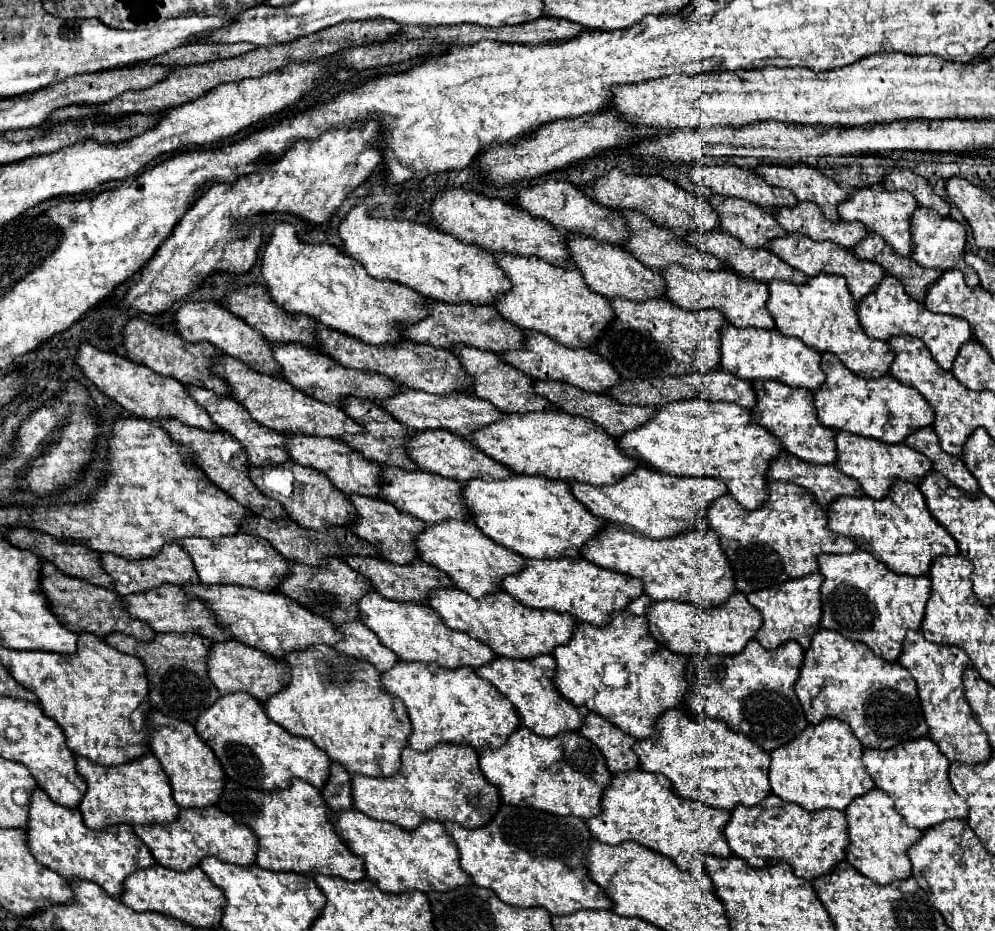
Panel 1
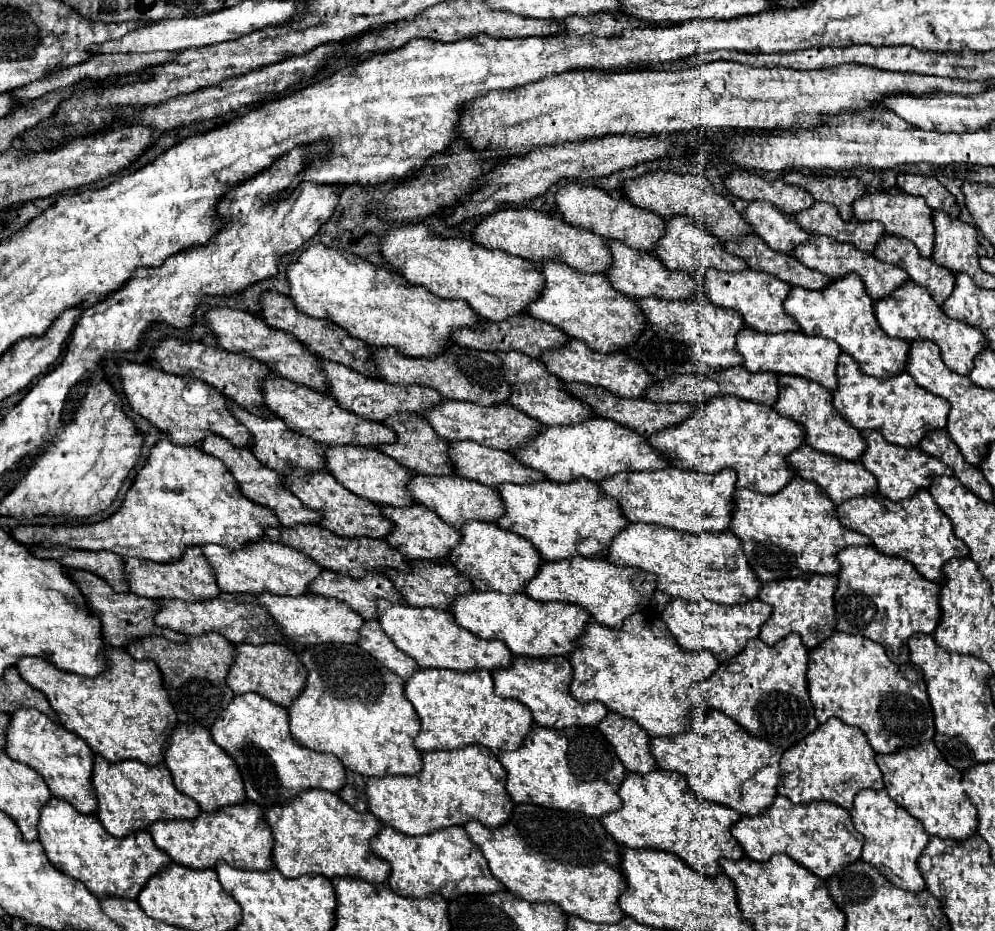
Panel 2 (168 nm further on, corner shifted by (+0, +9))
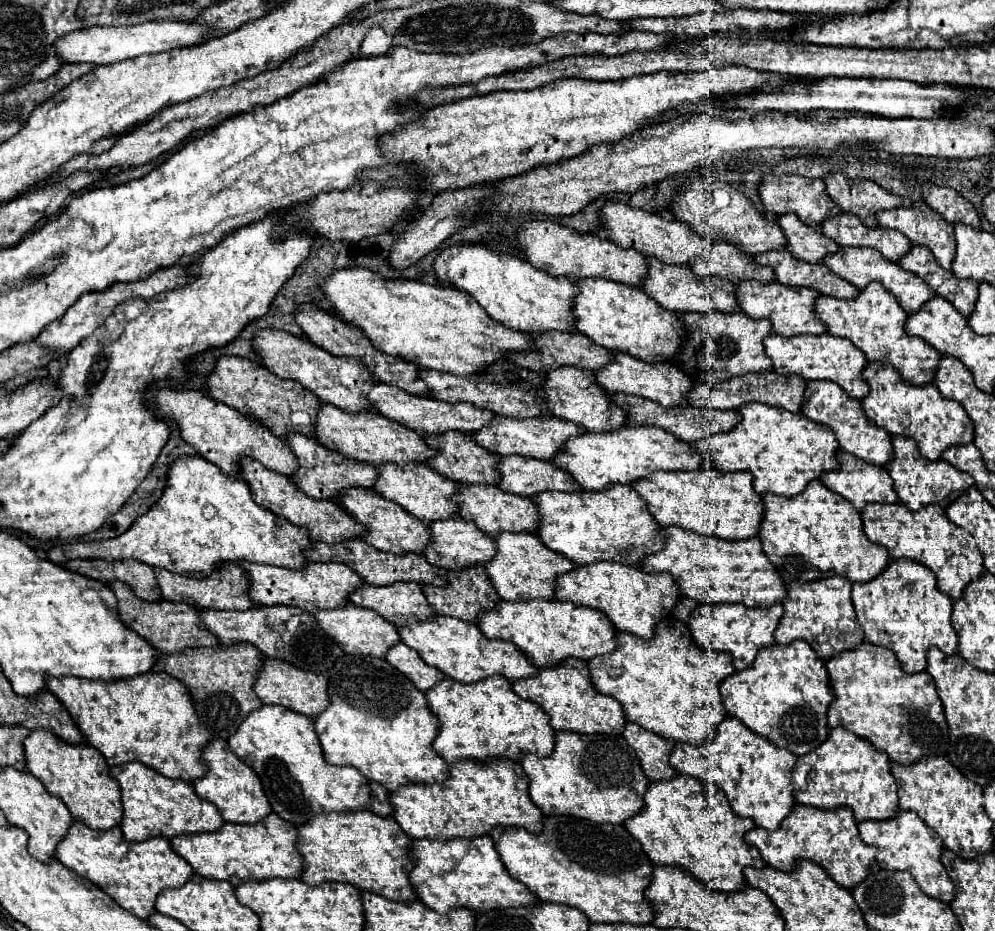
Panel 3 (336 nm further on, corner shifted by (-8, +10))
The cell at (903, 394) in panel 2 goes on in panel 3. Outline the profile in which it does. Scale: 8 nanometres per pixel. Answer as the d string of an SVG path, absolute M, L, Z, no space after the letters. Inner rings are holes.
M868 363L862 369L862 377L868 383L870 391L866 397L862 397L862 409L870 421L874 421L880 429L892 433L892 435L906 435L916 441L918 451L928 457L930 461L940 459L942 451L950 445L962 445L970 443L974 439L972 421L964 407L954 401L946 399L938 393L938 389L928 385L906 385L900 381L898 373L886 365L886 363Z

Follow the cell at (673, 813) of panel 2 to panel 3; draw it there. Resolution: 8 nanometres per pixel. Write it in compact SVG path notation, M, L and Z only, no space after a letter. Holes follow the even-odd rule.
M676 775L670 781L652 781L644 793L644 807L634 817L624 821L624 827L628 833L636 837L636 841L642 845L644 853L650 857L656 865L676 865L684 867L688 873L692 873L696 879L704 881L714 891L738 891L744 883L742 869L744 867L764 867L760 853L756 847L744 843L744 831L750 831L754 827L754 821L738 817L730 803L726 801L726 795L718 789L712 789L712 785L706 785L704 781L698 781L690 775Z

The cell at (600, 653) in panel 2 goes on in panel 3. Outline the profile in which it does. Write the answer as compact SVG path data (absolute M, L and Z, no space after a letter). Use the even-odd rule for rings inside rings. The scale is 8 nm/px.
M676 617L662 619L654 627L652 639L640 639L632 633L618 633L618 647L608 655L590 659L588 669L590 669L590 681L594 689L622 703L626 721L638 723L644 729L654 731L666 739L692 743L692 745L704 745L706 741L712 741L720 721L726 717L726 709L722 705L718 687L724 677L734 673L732 657L722 651L708 651L694 645L686 623L678 621Z

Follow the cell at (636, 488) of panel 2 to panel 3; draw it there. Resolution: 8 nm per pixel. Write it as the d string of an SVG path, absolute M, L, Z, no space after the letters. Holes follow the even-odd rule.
M718 469L696 471L654 471L652 475L630 483L646 501L650 515L660 527L680 525L700 535L714 535L720 539L750 539L758 535L762 521L762 497L754 493L752 477L746 471L718 473Z

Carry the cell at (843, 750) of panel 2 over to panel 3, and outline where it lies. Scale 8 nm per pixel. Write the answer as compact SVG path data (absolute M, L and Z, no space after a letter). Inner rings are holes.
M842 727L830 729L828 739L816 751L798 757L792 783L796 803L816 805L820 809L849 807L855 812L856 821L890 819L898 813L896 781L890 775L888 755Z

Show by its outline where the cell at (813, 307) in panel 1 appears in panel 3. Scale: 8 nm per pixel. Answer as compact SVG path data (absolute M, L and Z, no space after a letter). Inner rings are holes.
M876 281L868 283L856 299L836 299L820 295L814 303L814 315L826 325L826 331L834 337L848 337L868 361L890 363L910 385L926 385L934 379L934 369L940 353L932 349L924 339L908 337L904 323L908 313L894 301L894 297Z

